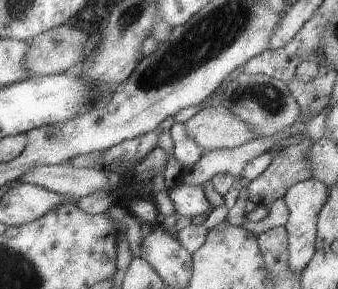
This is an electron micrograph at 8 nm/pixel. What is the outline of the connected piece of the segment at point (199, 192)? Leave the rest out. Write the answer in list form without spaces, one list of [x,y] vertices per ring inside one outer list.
[[[177,181],[167,190],[167,196],[174,206],[175,213],[186,215],[190,219],[211,207],[204,195],[203,184],[192,185]]]

